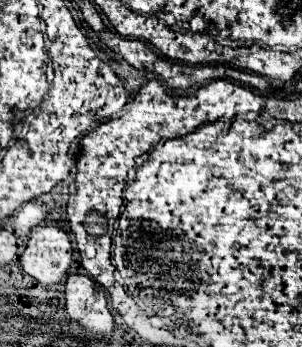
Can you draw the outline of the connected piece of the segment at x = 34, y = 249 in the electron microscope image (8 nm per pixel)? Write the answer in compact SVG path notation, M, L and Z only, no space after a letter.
M36 226L20 256L22 268L44 286L62 282L72 264L72 242L62 228Z

